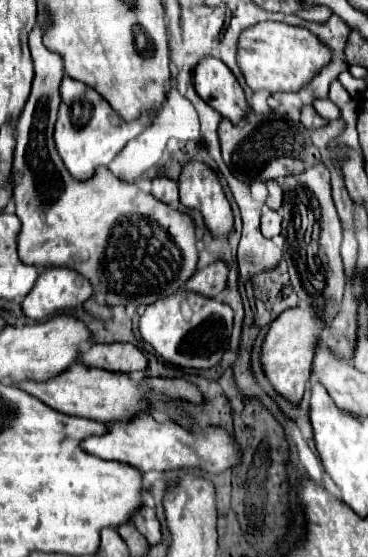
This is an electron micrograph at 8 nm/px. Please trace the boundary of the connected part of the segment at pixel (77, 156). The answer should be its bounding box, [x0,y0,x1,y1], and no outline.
[55,76,153,180]

